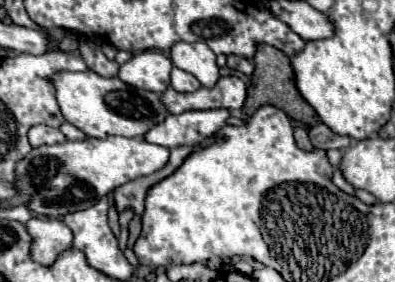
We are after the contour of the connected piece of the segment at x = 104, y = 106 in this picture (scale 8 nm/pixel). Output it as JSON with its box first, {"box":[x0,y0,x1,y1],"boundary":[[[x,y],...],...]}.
{"box":[53,70,169,138],"boundary":[[[91,70],[85,72],[61,72],[53,78],[57,88],[57,102],[67,122],[83,130],[91,138],[119,136],[145,136],[151,126],[163,122],[169,116],[167,106],[163,106],[161,94],[137,90],[121,82],[117,76],[103,78]]]}

